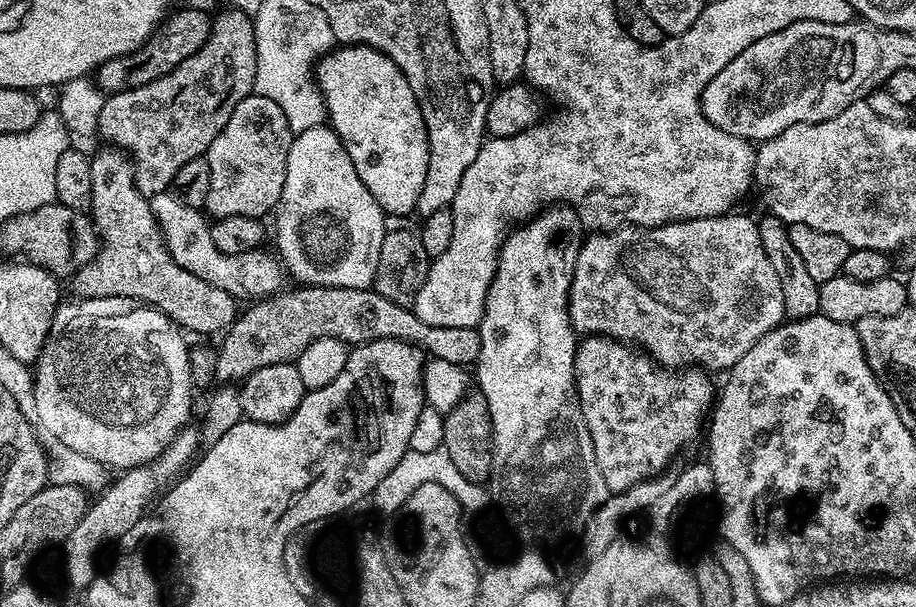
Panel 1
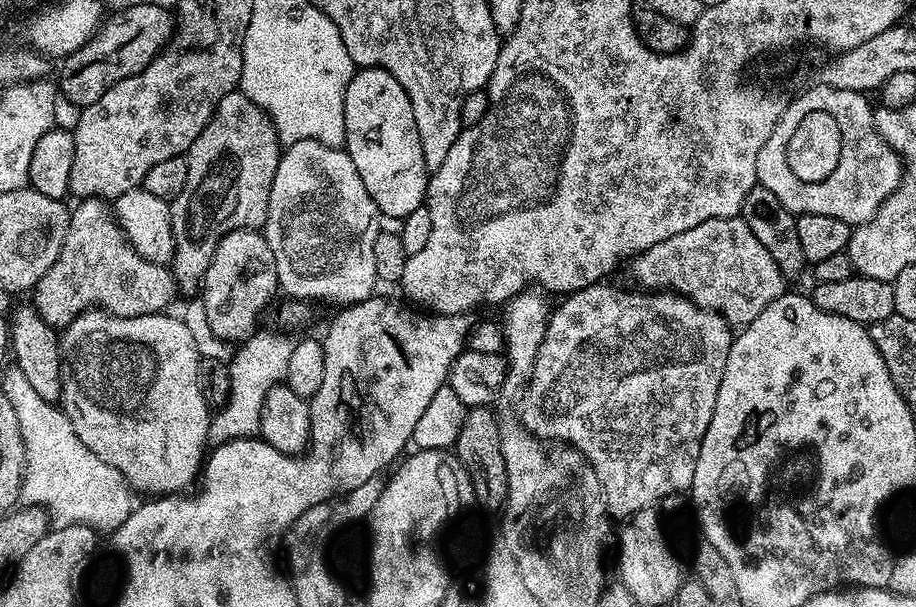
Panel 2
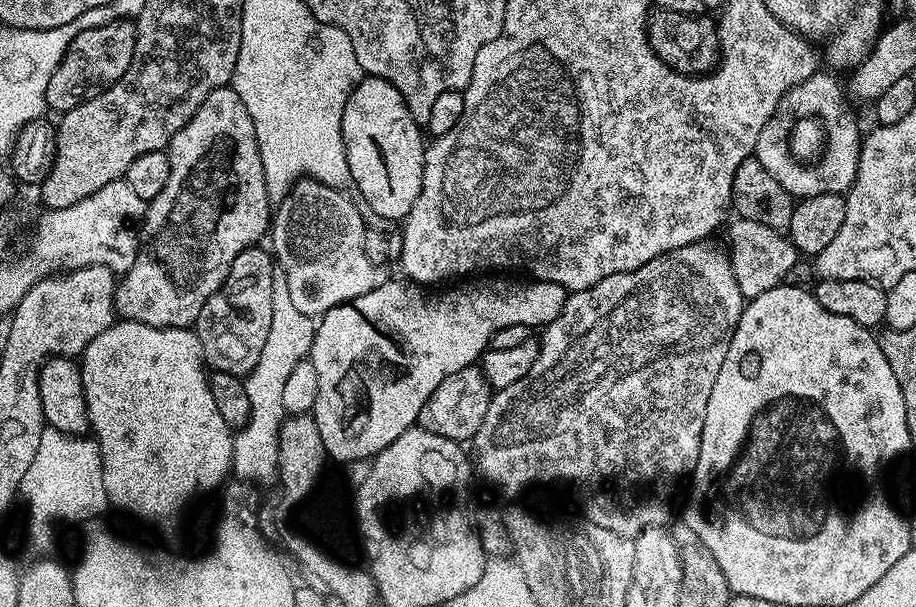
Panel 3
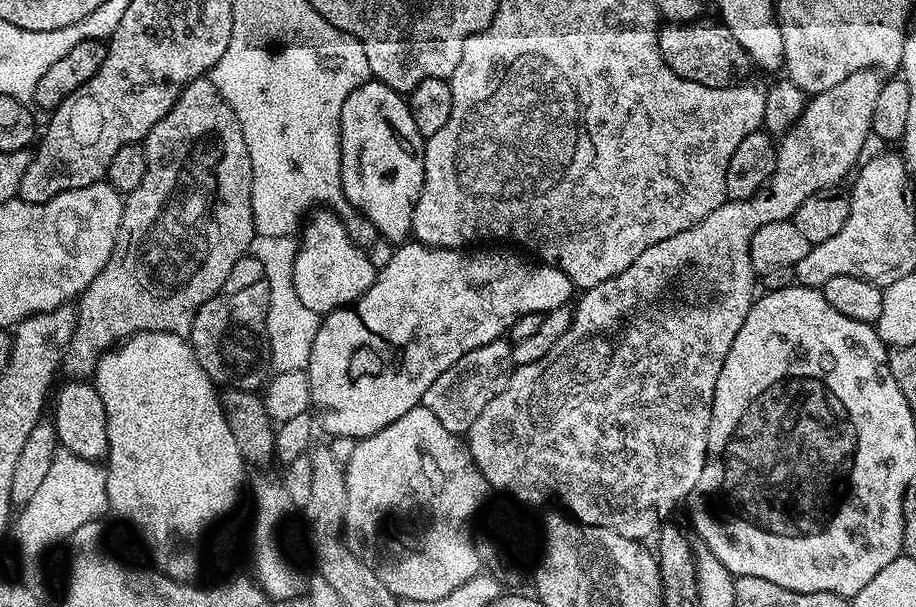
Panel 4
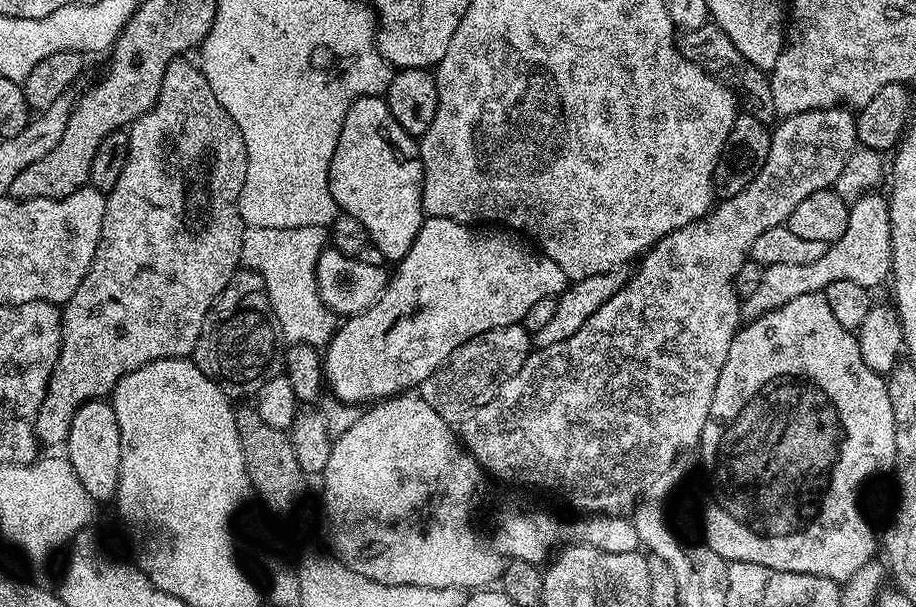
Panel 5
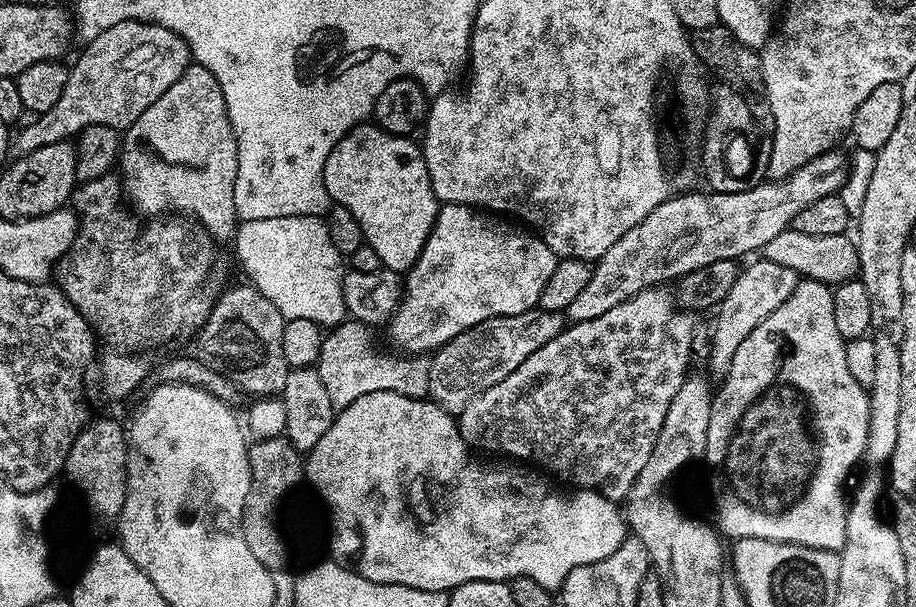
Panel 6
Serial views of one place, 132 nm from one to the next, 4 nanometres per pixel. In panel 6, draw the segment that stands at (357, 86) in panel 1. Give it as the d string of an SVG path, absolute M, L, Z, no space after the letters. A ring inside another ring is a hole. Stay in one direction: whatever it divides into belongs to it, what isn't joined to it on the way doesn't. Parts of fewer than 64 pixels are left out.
M375 122L357 124L336 143L324 167L324 185L333 205L354 214L358 226L362 226L364 243L374 248L383 267L397 274L407 273L412 263L422 254L438 211L438 201L432 189L423 151L417 145L415 148L412 142L409 137L387 132Z

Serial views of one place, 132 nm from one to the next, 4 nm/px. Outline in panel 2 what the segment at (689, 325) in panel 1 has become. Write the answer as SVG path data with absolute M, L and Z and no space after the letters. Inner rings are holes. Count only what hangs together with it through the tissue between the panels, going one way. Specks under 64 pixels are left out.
M740 216L718 218L710 222L698 222L690 230L682 230L682 234L674 234L674 238L666 238L666 242L658 242L658 246L650 246L650 250L631 257L632 276L639 287L644 290L672 289L694 301L700 308L708 308L718 312L730 326L743 326L754 322L770 302L774 302L786 291L786 279L778 263L770 258L770 250L754 238L754 230L746 226Z

